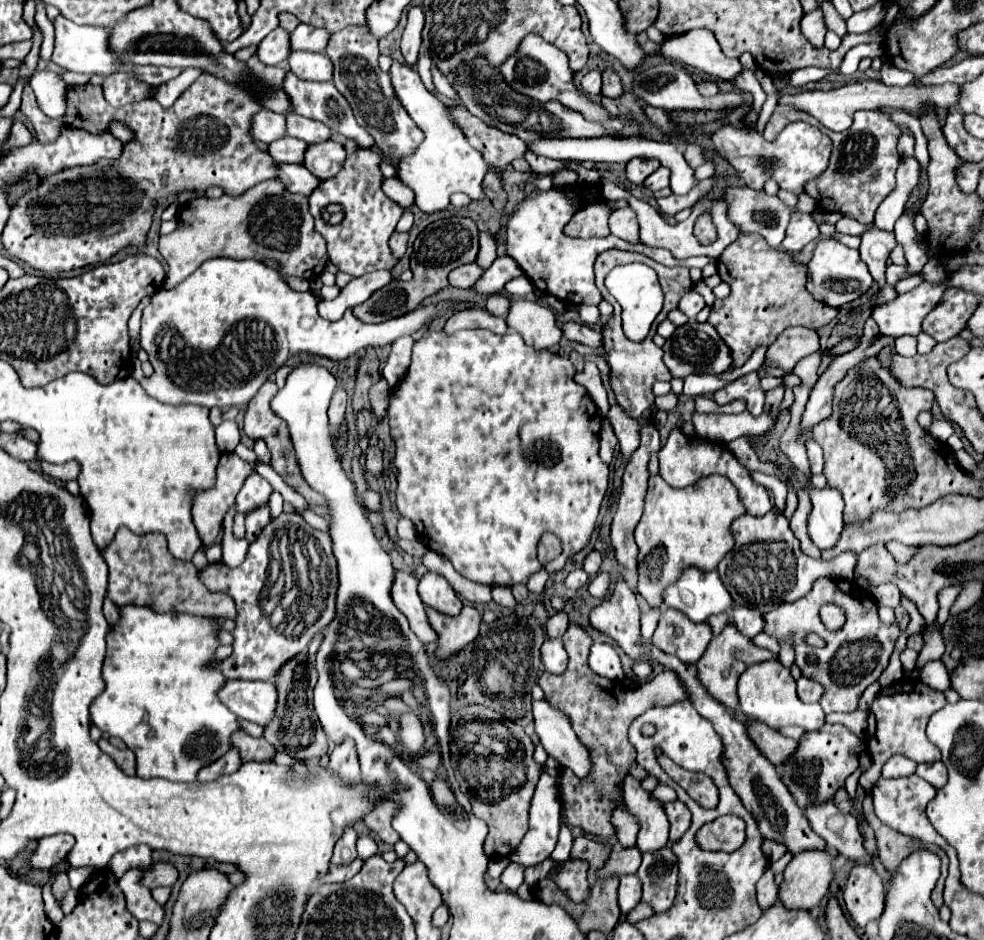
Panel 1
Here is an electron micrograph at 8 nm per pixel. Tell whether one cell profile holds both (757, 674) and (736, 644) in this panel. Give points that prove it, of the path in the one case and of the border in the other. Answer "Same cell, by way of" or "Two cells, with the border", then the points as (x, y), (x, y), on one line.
Two cells, with the border (738, 711), (739, 697), (737, 694), (737, 684), (740, 675), (748, 667), (756, 663), (777, 660)

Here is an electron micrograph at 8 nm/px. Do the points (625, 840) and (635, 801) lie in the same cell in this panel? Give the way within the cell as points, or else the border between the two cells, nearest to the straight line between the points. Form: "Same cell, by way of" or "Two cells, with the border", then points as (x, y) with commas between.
Two cells, with the border (625, 804), (627, 810), (629, 811), (629, 814), (632, 814), (633, 818), (637, 819), (637, 822), (640, 826), (640, 830), (637, 832), (636, 846)

